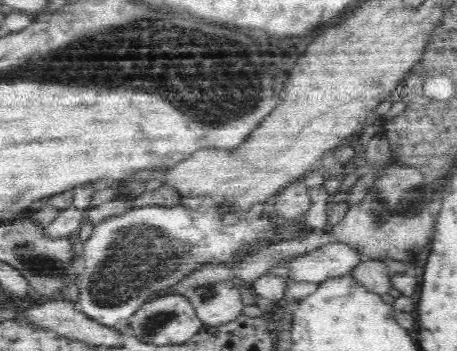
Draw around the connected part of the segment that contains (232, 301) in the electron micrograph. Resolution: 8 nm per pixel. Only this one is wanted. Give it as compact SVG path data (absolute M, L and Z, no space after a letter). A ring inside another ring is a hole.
M219 279L199 285L190 301L203 324L218 325L229 322L243 313L239 285L232 280Z

